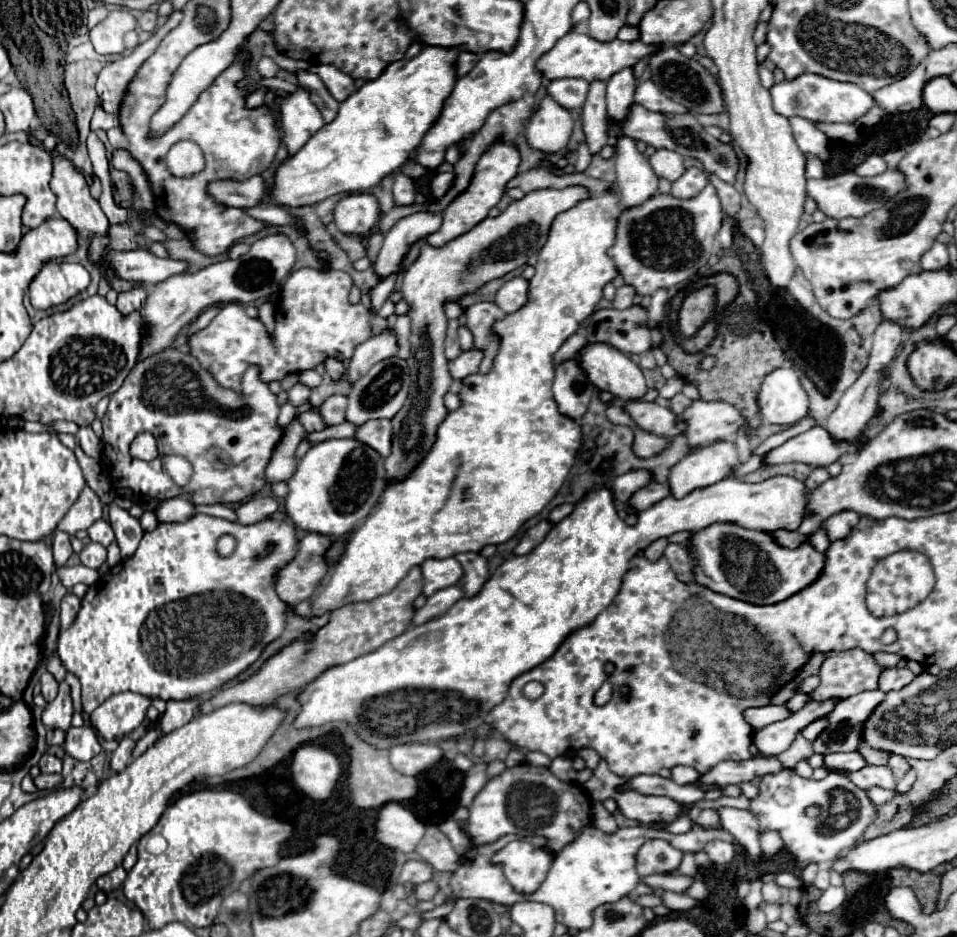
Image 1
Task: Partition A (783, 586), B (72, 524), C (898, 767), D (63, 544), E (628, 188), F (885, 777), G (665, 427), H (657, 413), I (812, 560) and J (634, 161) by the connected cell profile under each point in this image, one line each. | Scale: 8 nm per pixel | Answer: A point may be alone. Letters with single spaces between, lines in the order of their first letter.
A I
B
C
D
E J
F
G H

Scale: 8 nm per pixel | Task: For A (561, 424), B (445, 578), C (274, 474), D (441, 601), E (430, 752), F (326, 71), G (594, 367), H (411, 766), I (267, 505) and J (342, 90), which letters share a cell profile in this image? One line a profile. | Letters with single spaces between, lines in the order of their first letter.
A
B
C
D
E H
F J
G
I

